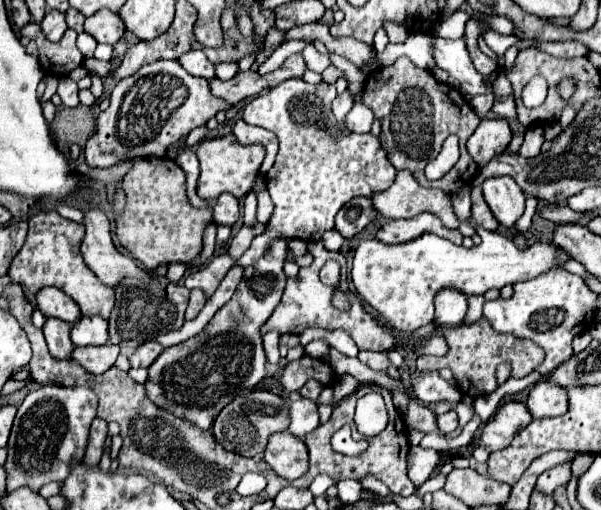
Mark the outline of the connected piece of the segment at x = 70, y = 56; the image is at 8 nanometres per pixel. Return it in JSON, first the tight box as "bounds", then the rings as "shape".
{"bounds":[20,22,84,78],"shape":[[[36,22],[26,24],[20,30],[20,34],[36,42],[40,66],[44,68],[44,74],[48,74],[48,76],[62,78],[62,74],[68,74],[74,66],[80,66],[84,60],[84,56],[76,50],[76,32],[70,28],[66,30],[66,34],[62,36],[60,42],[46,40],[46,36],[42,34],[42,30]]]}

